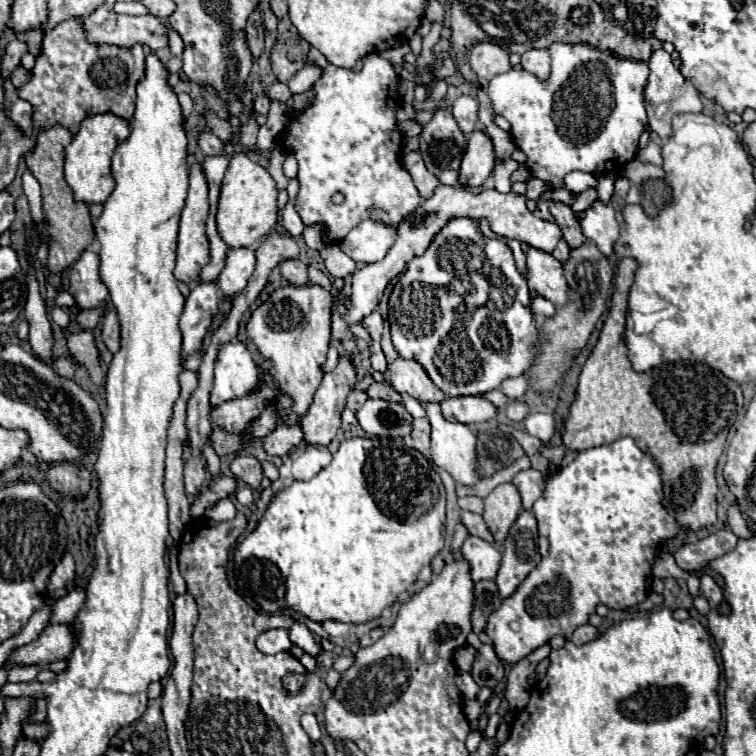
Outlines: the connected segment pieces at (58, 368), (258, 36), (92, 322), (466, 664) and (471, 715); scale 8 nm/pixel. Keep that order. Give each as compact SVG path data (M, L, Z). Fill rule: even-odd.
M62 355L62 357L54 359L54 361L52 361L52 369L54 369L58 375L62 375L62 377L68 377L68 379L74 377L74 363L72 363L72 359L70 359L68 355Z
M258 9L248 17L246 43L250 47L250 53L252 53L254 61L256 61L264 51L264 25L262 25L262 13Z
M104 303L98 309L94 309L94 311L80 311L76 315L76 325L80 329L94 329L98 325L98 321L100 321L102 311L104 311Z
M465 645L457 649L454 653L454 662L457 668L461 671L470 672L475 654L476 650L470 645Z
M465 700L464 713L469 721L474 721L479 718L482 708L485 704L475 700Z

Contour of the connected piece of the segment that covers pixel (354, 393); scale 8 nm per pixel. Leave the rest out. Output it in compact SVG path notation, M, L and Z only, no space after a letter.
M352 389L350 395L348 395L348 399L346 399L346 407L348 407L350 411L358 411L358 407L362 407L366 399L368 399L368 395L366 395L364 391Z

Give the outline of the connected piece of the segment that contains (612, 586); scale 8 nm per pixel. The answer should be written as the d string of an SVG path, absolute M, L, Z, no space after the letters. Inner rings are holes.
M630 437L580 451L570 465L550 475L544 493L532 507L540 535L550 541L550 553L520 583L520 587L502 601L484 629L502 663L518 663L558 633L570 639L572 631L578 625L586 625L590 613L594 613L600 603L608 609L626 609L646 599L646 579L652 577L652 561L658 553L658 545L680 531L674 519L666 513L662 497L658 465L650 455L642 453Z

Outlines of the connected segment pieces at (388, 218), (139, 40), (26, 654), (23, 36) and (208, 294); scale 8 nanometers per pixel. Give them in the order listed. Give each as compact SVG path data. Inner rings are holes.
M372 53L364 59L360 71L328 65L320 81L316 81L314 91L314 101L304 111L290 115L282 131L284 151L292 153L298 161L300 191L294 199L294 207L302 223L320 225L322 235L330 243L340 243L360 221L398 225L410 211L414 211L414 207L418 207L422 197L398 157L404 137L396 125L396 111L398 105L402 105L402 99L398 95L398 75L394 73L392 63ZM336 191L346 195L346 205L332 203L332 193Z
M108 5L96 7L96 11L82 19L82 29L86 33L88 43L96 45L118 45L118 47L134 47L134 45L148 45L152 51L158 51L168 45L166 41L166 23L162 23L154 15L142 15L142 17L130 17L130 15L118 15Z
M48 625L40 637L16 651L8 657L6 665L48 665L60 659L66 659L74 647L74 639L70 639L70 625Z
M28 31L26 33L17 33L16 37L27 45L28 53L40 54L43 35L40 31Z
M214 281L196 283L190 295L186 297L186 307L180 319L182 357L188 357L190 353L198 351L216 311L218 311L216 283Z

